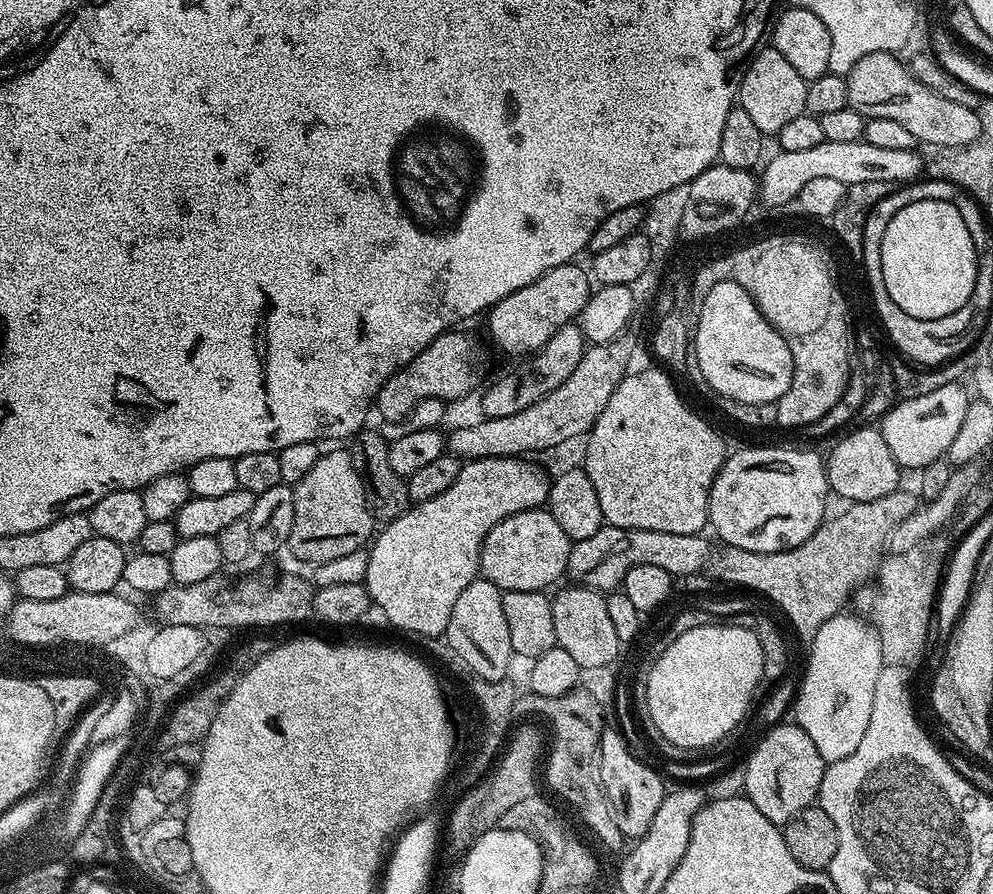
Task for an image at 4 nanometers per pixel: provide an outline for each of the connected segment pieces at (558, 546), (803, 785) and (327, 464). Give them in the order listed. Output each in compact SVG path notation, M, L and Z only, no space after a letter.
M543 507L531 508L525 512L514 514L484 539L480 548L480 572L483 579L494 582L504 592L510 590L551 589L551 584L568 570L573 541L568 539L566 530L554 522L554 518Z
M781 722L768 728L763 735L744 768L742 792L770 822L783 826L803 808L813 807L820 795L826 765L822 754L818 754L818 746L810 742L810 734L794 722Z
M351 451L320 454L314 466L292 488L294 494L294 526L290 526L287 551L292 551L308 566L342 558L365 547L373 539L374 521L366 502L366 490L358 470L354 470Z

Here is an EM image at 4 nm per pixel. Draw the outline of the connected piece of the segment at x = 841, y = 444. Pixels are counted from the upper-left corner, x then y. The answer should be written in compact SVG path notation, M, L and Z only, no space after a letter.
M860 426L849 436L844 436L826 456L828 487L844 499L844 502L861 504L874 498L882 498L886 494L897 491L901 487L902 469L896 463L894 454L890 454L890 446L886 446L886 438L879 427Z

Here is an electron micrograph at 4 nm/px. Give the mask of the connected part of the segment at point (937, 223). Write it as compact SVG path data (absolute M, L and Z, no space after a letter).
M923 200L902 206L886 234L882 234L884 276L888 276L888 292L916 316L944 316L952 308L964 304L968 288L972 288L972 252L974 238L962 222L962 214L945 200Z

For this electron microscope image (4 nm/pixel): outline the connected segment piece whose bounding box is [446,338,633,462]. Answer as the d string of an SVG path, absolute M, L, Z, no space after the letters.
M617 338L605 344L594 344L584 349L582 362L578 362L574 374L558 386L558 390L550 390L546 398L538 398L534 406L526 406L526 410L518 410L518 414L510 414L510 418L480 418L477 424L464 424L446 436L446 448L453 456L459 456L461 461L481 460L487 456L518 456L527 457L528 452L544 452L547 448L556 448L567 440L576 440L587 437L591 432L598 414L606 410L606 402L610 402L610 394L629 375L632 362L633 341L628 338Z

